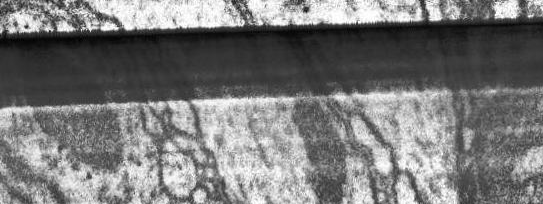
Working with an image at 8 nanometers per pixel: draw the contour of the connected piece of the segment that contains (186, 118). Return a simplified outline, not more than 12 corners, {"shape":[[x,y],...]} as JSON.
{"shape":[[183,97],[167,99],[169,125],[197,137],[193,107]]}

